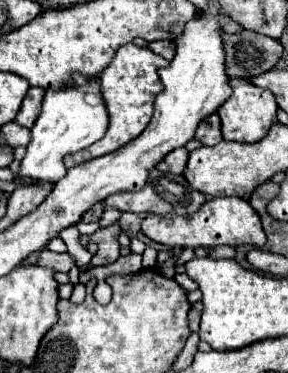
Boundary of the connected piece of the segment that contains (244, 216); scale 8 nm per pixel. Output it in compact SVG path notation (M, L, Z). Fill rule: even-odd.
M208 198L198 212L190 216L176 216L176 214L148 214L142 220L142 232L168 248L198 248L198 246L240 246L240 244L254 244L262 248L266 244L266 234L262 230L258 214L244 198Z

